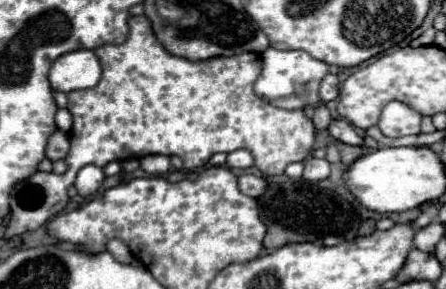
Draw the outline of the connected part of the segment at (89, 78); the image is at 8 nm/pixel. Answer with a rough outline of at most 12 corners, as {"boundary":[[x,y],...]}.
{"boundary":[[93,51],[57,57],[47,73],[53,91],[95,87],[101,65]]}

